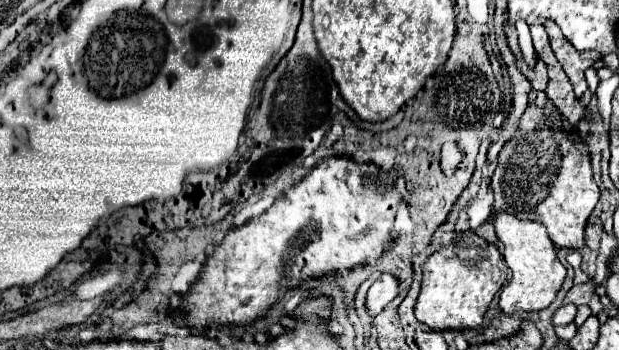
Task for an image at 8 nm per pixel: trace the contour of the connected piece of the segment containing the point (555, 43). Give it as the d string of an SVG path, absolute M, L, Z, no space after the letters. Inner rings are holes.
M548 21L546 25L546 31L550 35L550 47L558 59L558 63L562 65L562 69L566 71L570 83L574 85L574 93L578 97L584 95L584 91L588 89L586 85L586 77L584 77L584 71L588 67L592 67L598 59L602 59L602 55L598 51L576 51L562 35L562 31L556 27L556 23Z

